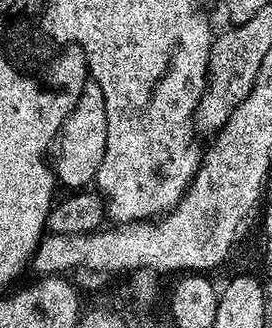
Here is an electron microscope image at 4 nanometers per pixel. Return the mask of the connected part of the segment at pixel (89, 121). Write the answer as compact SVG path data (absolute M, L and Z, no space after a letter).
M88 80L84 84L84 92L80 92L80 100L76 100L76 108L68 112L49 148L48 162L55 179L61 185L63 182L70 192L89 187L86 185L97 179L100 160L104 160L104 144L108 144L108 112L104 112L104 92L100 92L100 84Z

